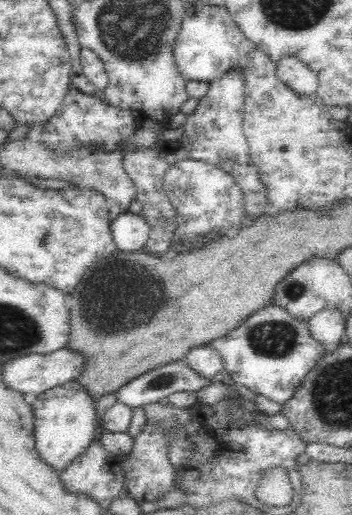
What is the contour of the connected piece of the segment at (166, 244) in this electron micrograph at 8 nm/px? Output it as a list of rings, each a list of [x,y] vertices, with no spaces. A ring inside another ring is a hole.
[[[240,72],[228,75],[209,83],[204,98],[198,100],[197,108],[187,114],[180,126],[183,136],[179,140],[163,142],[159,149],[135,148],[123,156],[123,167],[133,179],[136,200],[143,204],[142,214],[149,221],[151,232],[143,251],[155,255],[171,255],[173,236],[176,230],[174,208],[165,194],[162,178],[171,164],[179,160],[205,160],[217,165],[236,180],[242,192],[242,218],[253,219],[271,211],[266,197],[266,188],[261,184],[257,169],[250,163],[248,144],[242,129],[244,119],[245,81]]]

